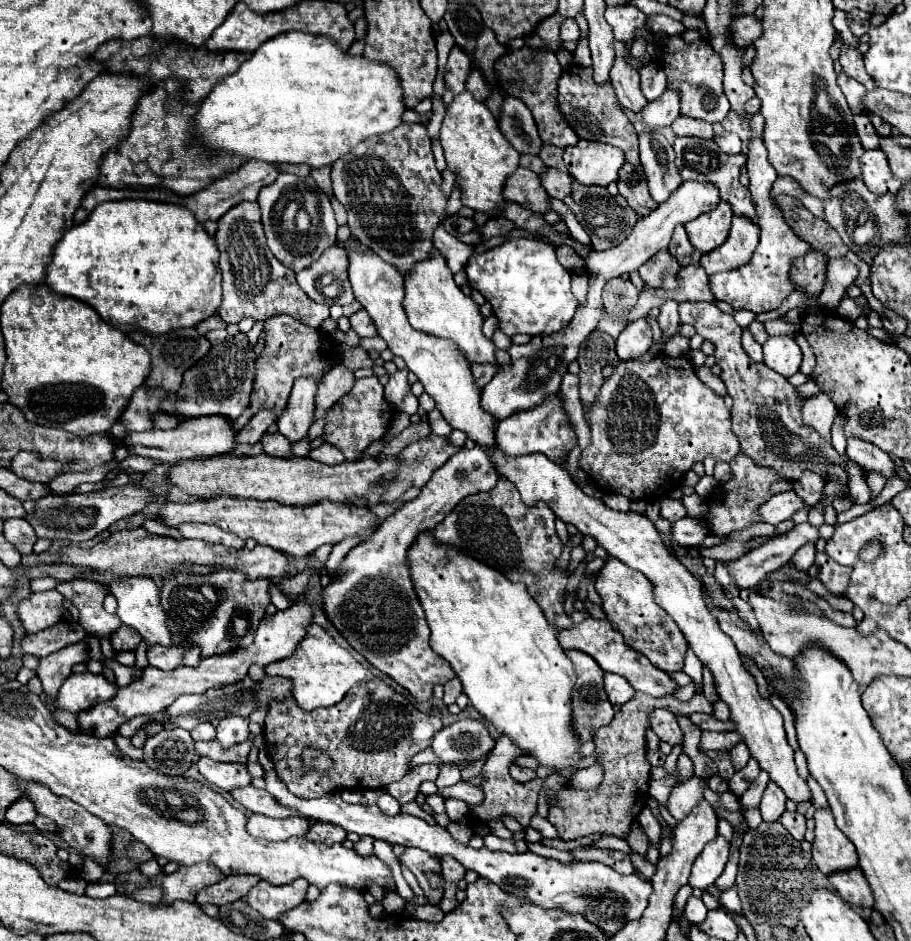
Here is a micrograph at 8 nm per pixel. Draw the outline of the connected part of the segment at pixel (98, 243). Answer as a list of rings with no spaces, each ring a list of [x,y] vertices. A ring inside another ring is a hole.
[[[148,200],[98,204],[82,224],[66,230],[56,244],[54,258],[46,268],[44,284],[60,296],[90,304],[104,322],[116,326],[124,334],[142,330],[160,336],[176,328],[190,328],[216,314],[222,302],[222,274],[218,268],[218,248],[212,236],[190,210]]]

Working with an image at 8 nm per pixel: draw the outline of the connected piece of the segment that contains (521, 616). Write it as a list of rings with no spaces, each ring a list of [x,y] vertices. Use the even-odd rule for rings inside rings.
[[[430,532],[418,536],[408,550],[408,560],[418,600],[432,630],[430,646],[450,662],[472,706],[526,756],[536,758],[540,766],[552,768],[554,774],[574,770],[584,758],[580,754],[580,736],[572,724],[572,684],[576,684],[576,672],[558,644],[560,630],[548,624],[542,608],[526,592],[526,586],[512,584],[500,572],[452,546],[440,548]]]

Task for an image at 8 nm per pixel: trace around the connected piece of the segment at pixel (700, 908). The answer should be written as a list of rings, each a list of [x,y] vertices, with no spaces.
[[[690,896],[688,902],[686,902],[686,908],[684,908],[684,914],[686,914],[686,918],[688,918],[692,924],[700,924],[700,922],[706,920],[708,908],[704,906],[704,902],[702,902],[700,898]]]

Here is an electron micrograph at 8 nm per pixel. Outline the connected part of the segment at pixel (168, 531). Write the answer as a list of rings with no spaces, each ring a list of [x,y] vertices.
[[[144,520],[144,524],[142,524],[142,528],[144,530],[148,530],[148,532],[152,532],[152,534],[156,534],[156,536],[168,536],[168,538],[182,538],[180,536],[180,532],[176,530],[176,528],[170,528],[170,526],[164,526],[164,524],[160,524],[160,522],[156,522],[156,520]]]

